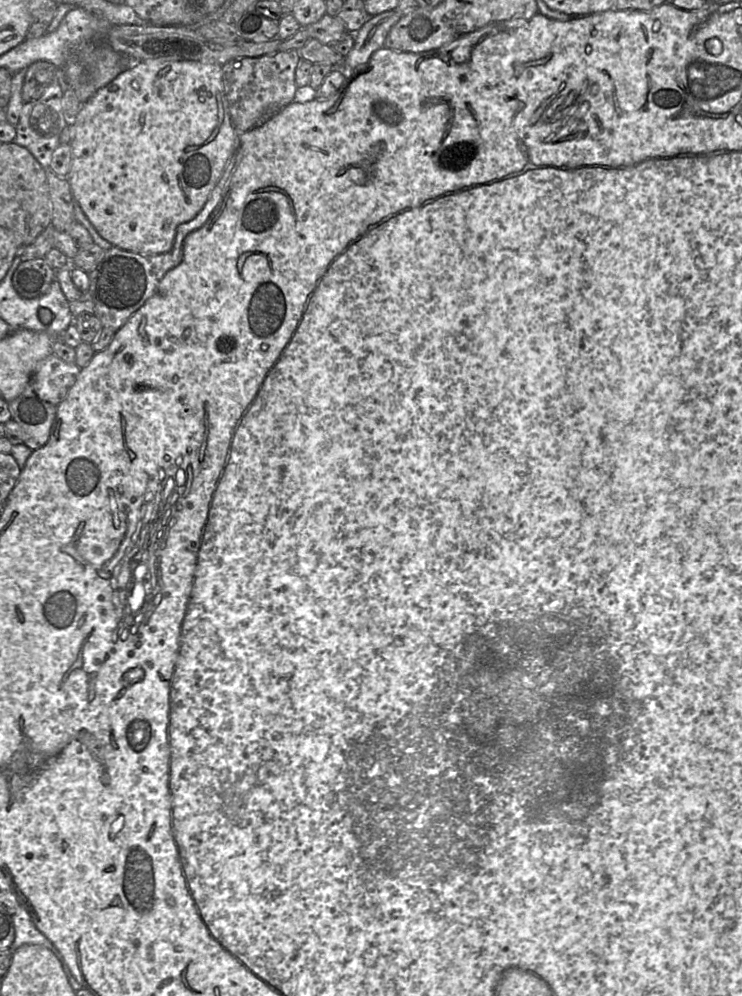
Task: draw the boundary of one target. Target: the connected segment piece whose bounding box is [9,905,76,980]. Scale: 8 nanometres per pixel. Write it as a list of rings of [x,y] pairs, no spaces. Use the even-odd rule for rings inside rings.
[[[20,905],[16,909],[15,913],[12,915],[12,919],[15,929],[15,937],[11,947],[9,948],[11,952],[14,952],[17,948],[24,944],[44,946],[52,951],[58,958],[67,979],[69,977],[67,973],[69,973],[76,980],[59,950],[43,933],[36,928],[30,914],[23,906]]]

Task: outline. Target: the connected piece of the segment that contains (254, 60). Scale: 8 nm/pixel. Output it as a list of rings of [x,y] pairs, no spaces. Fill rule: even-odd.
[[[288,50],[260,57],[235,58],[222,66],[224,93],[238,133],[263,125],[284,107],[298,100],[301,92],[307,91],[297,88],[295,81],[300,60],[298,50]]]

